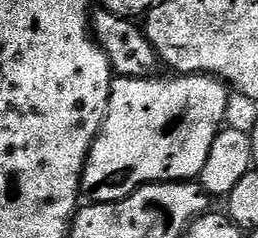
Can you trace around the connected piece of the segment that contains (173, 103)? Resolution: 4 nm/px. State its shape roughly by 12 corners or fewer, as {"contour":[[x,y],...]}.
{"contour":[[218,76],[119,78],[81,188],[191,182],[227,116]]}

